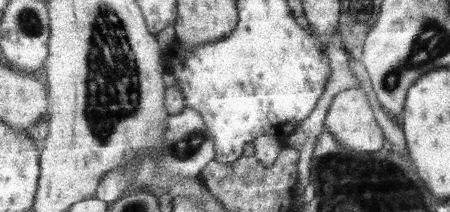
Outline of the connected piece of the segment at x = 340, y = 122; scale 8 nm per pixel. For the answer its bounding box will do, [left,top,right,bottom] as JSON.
[325,87,388,152]

